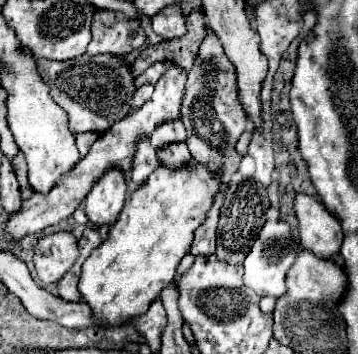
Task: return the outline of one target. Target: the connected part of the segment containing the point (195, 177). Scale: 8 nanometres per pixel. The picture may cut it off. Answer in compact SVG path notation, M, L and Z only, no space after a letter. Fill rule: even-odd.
M193 160L189 166L179 170L169 170L159 166L145 186L137 188L119 214L119 220L109 230L107 240L87 258L83 264L81 280L79 280L79 294L81 300L91 308L95 322L103 322L105 326L123 326L125 322L145 314L153 300L159 298L159 292L175 278L177 264L189 252L191 234L195 226L203 222L203 214L207 214L207 206L211 206L215 192L219 190L219 178L211 176L205 166L195 164Z

